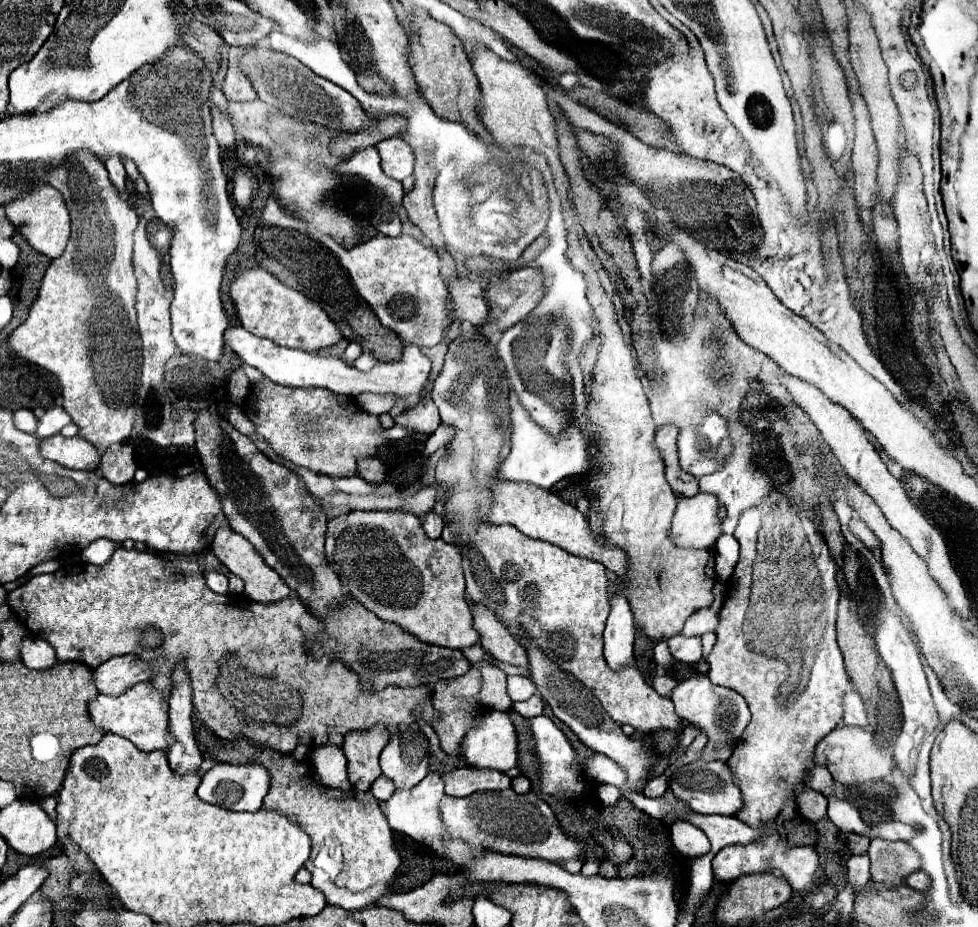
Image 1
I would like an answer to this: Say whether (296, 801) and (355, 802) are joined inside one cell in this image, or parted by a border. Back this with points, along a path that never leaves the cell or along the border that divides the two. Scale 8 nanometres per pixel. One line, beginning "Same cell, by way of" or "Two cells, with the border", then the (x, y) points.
Same cell, by way of (325, 806)

